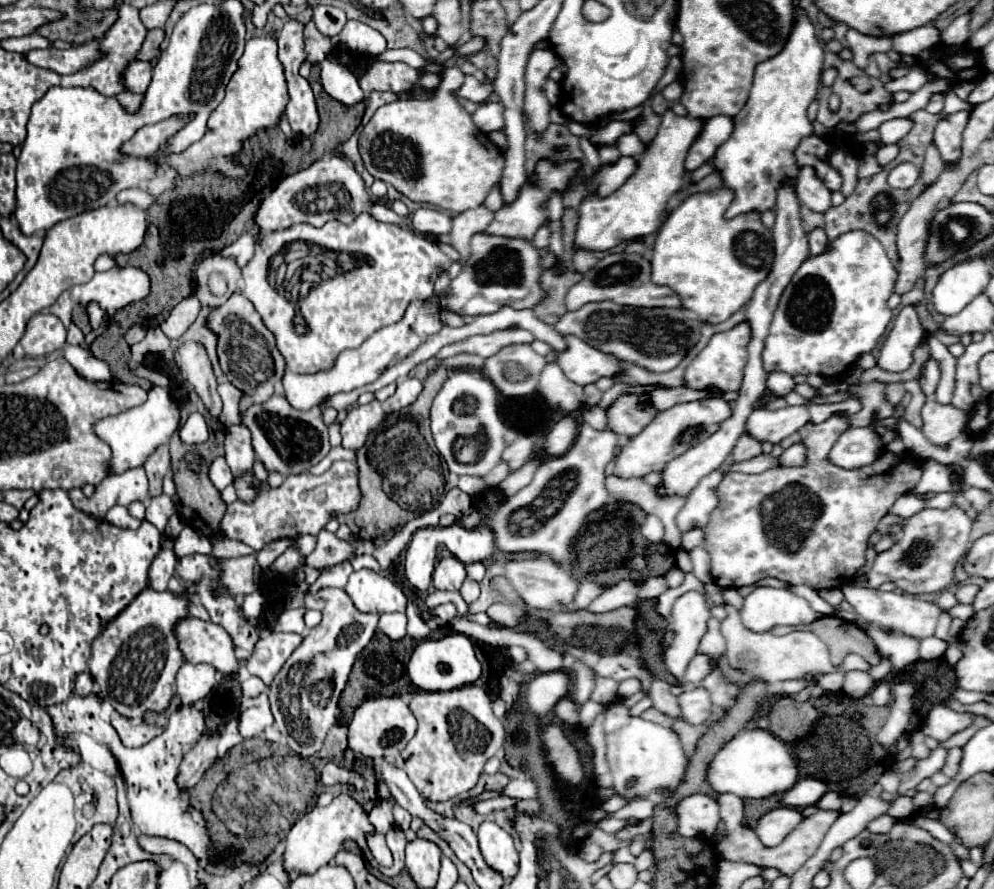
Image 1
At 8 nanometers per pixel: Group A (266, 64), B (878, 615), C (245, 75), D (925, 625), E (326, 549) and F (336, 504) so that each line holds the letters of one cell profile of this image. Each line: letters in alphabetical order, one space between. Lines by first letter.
A C
B D
E
F

